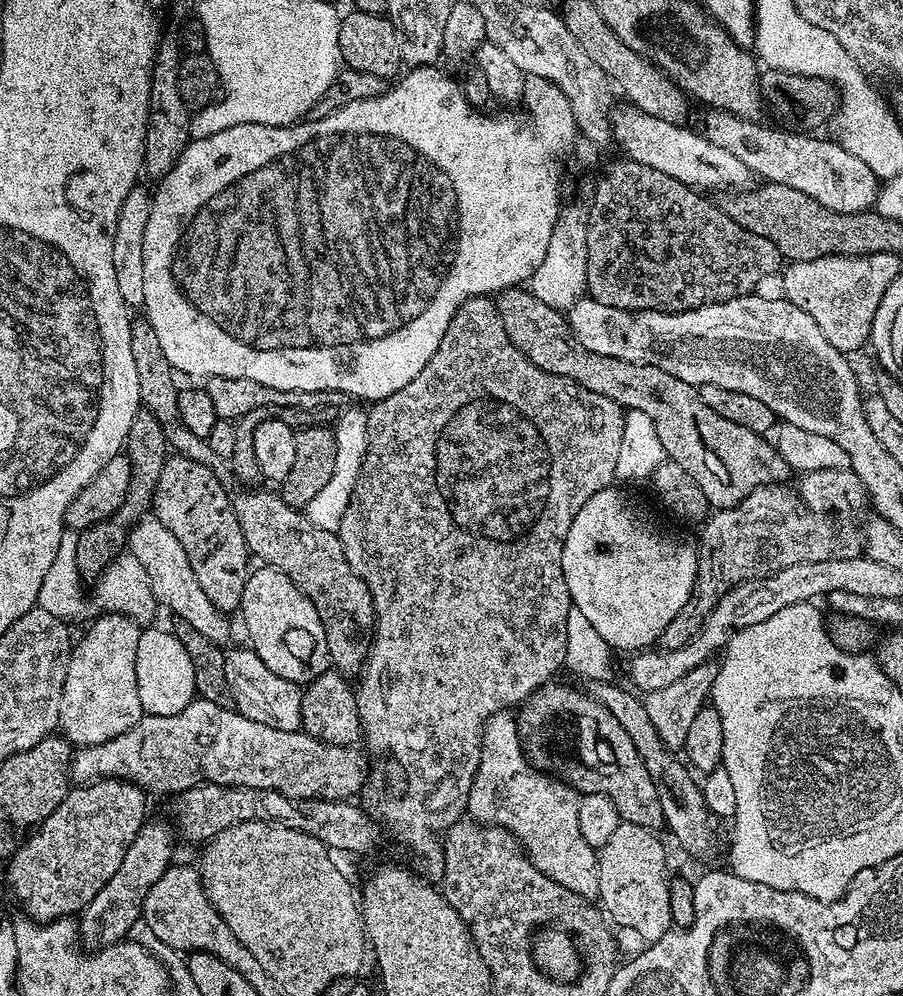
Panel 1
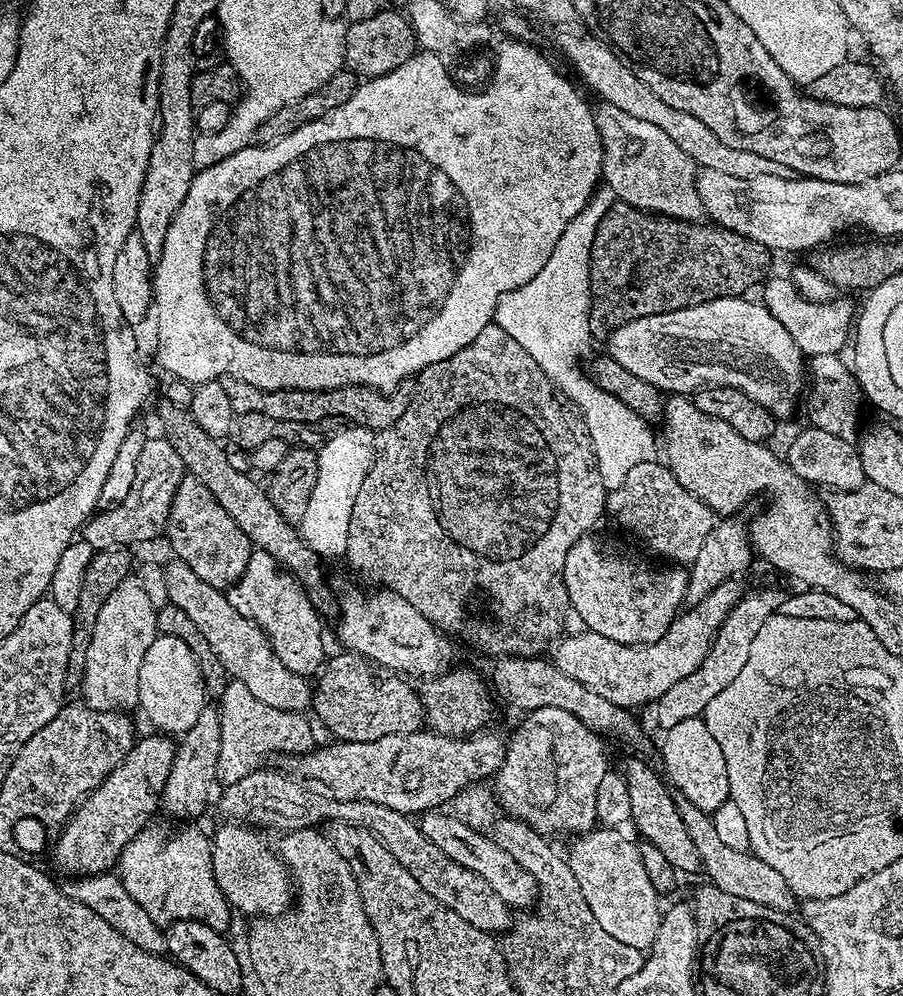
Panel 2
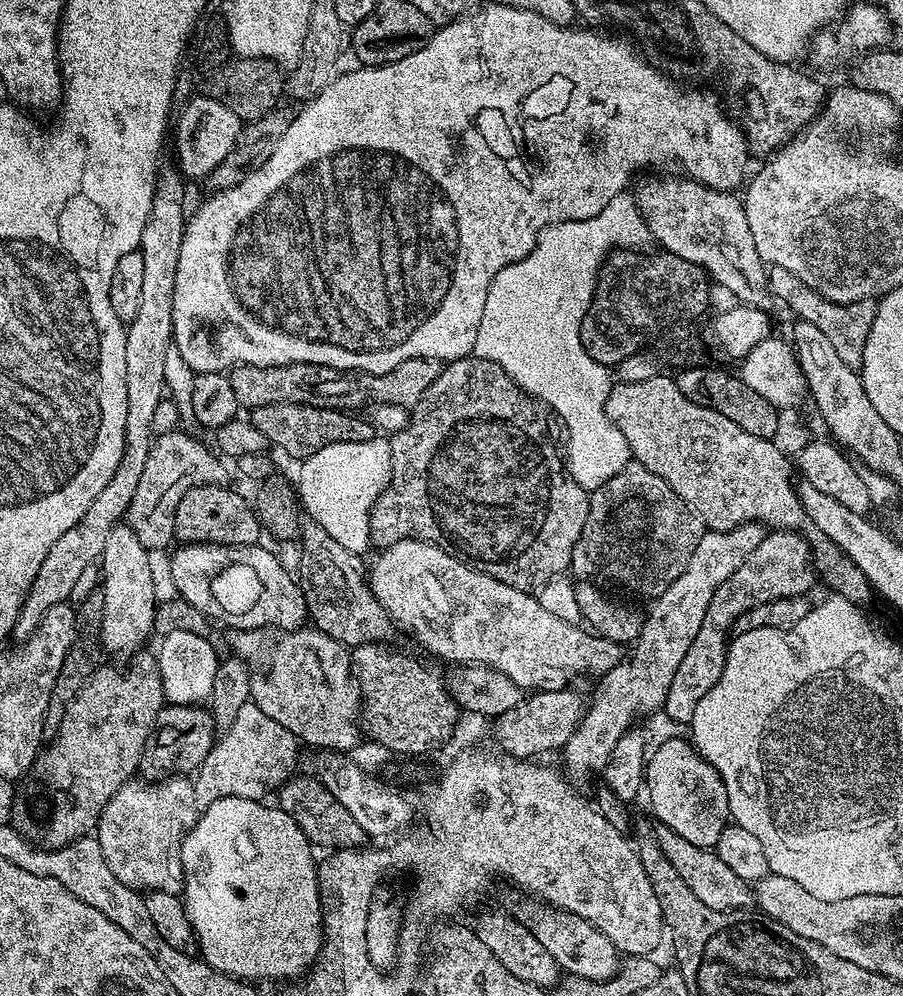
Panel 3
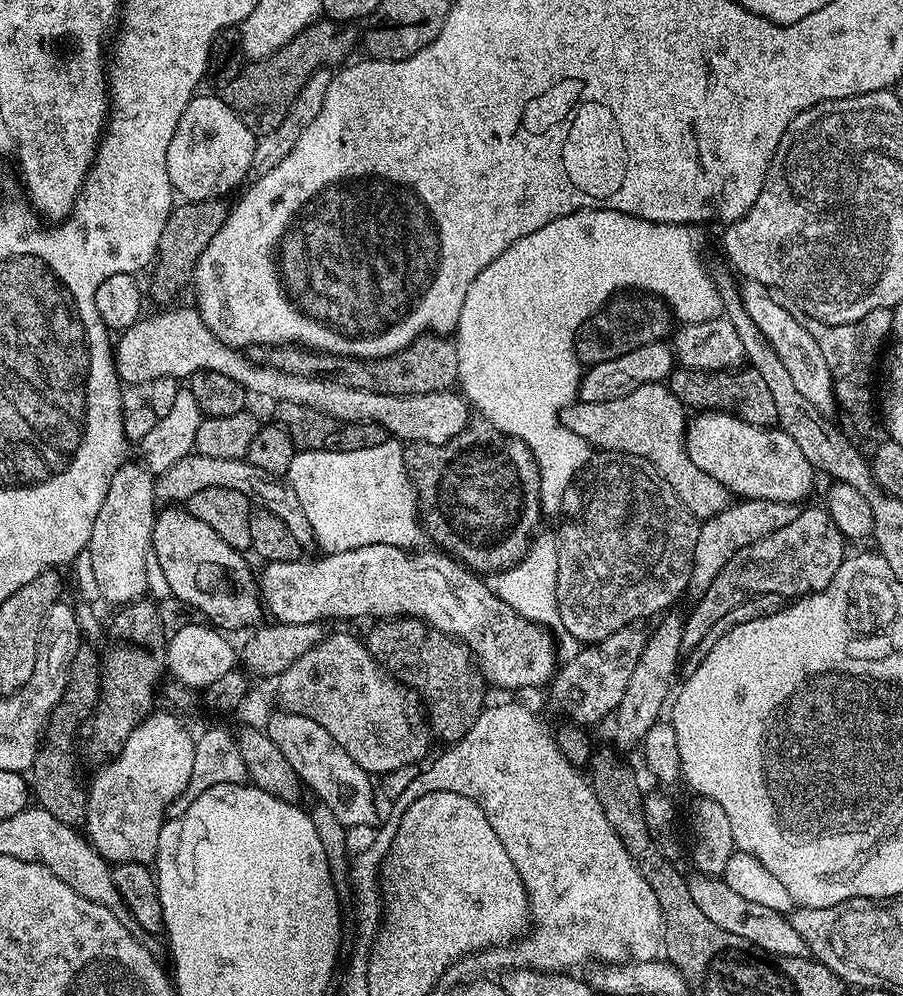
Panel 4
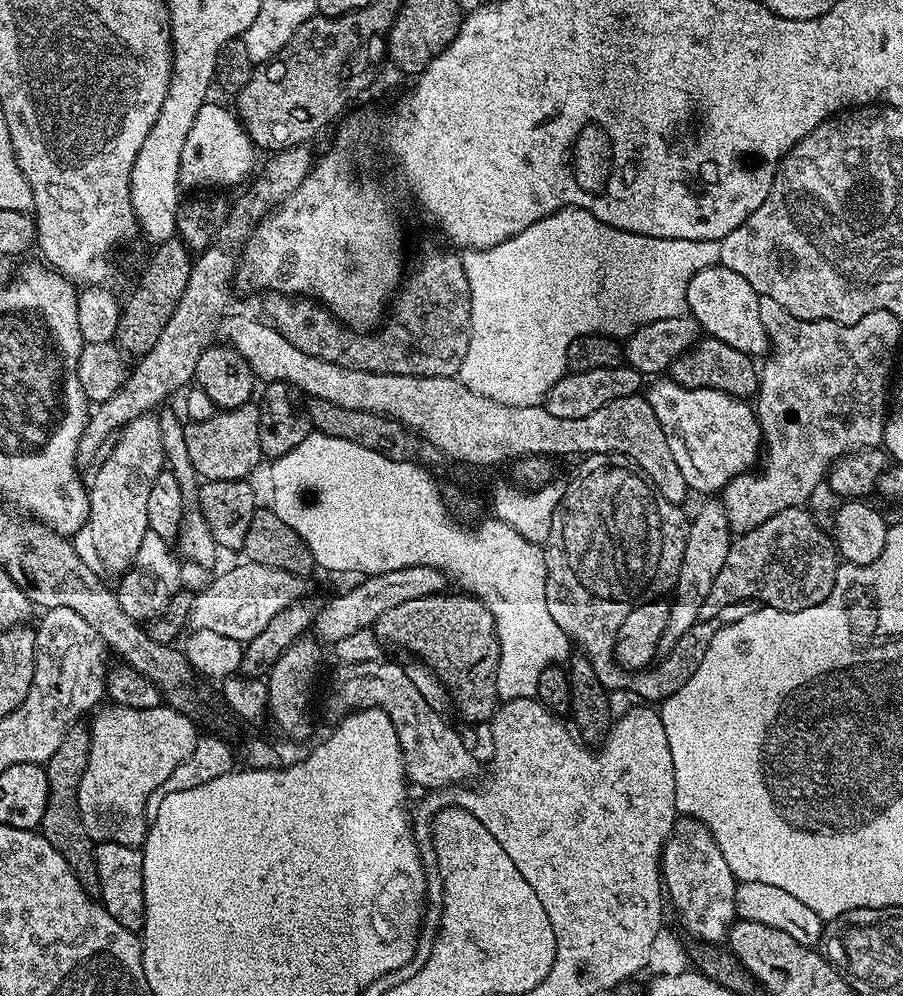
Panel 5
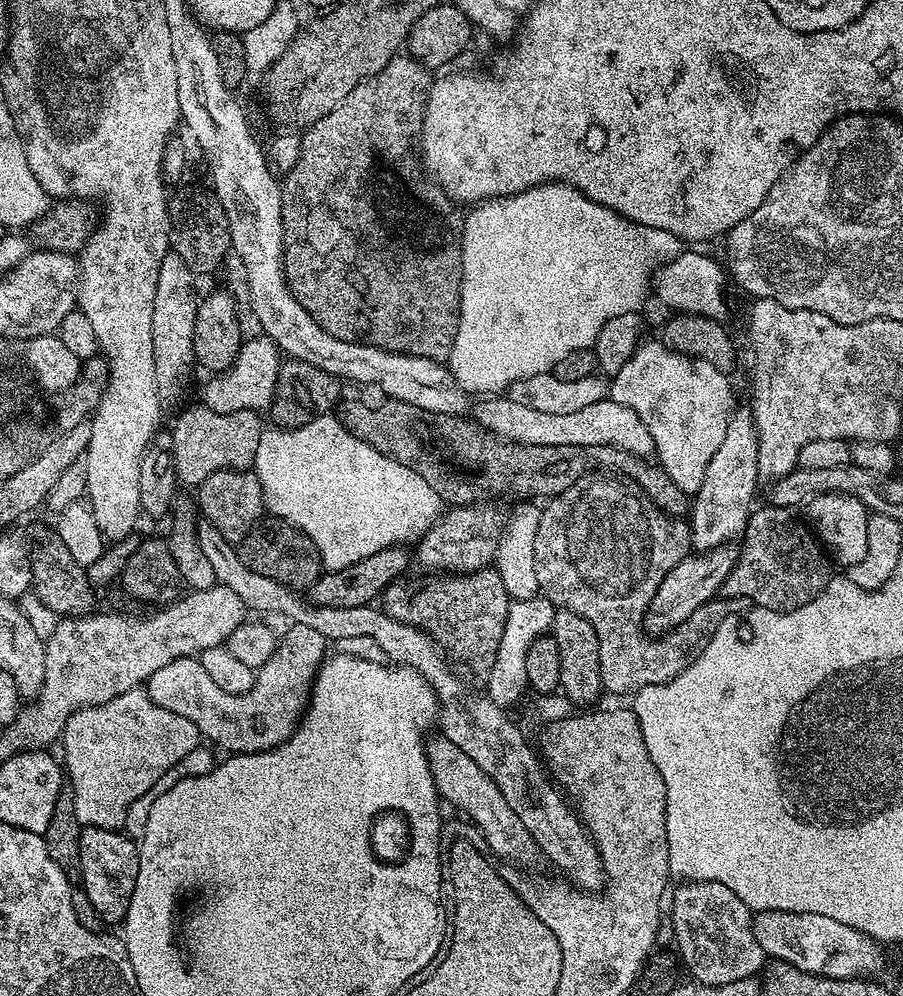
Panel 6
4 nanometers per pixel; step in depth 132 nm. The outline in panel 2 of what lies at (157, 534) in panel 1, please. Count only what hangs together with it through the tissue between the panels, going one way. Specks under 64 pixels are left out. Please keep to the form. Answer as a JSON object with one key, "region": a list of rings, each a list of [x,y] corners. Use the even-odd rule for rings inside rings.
{"region":[[[175,558],[169,560],[169,564],[163,565],[168,603],[180,607],[193,620],[194,626],[198,626],[202,638],[210,642],[210,650],[214,650],[222,666],[226,666],[229,677],[242,682],[254,698],[268,706],[287,712],[304,712],[312,703],[313,685],[278,662],[278,654],[274,654],[264,631],[250,618],[238,614],[221,589],[210,586],[210,582],[202,582],[186,562]]]}

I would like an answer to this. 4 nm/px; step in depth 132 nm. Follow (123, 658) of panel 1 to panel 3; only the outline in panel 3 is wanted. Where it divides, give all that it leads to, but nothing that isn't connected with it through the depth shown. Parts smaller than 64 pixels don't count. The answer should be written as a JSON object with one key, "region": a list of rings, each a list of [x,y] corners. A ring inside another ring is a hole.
{"region":[[[120,522],[116,528],[110,530],[110,538],[106,538],[106,550],[102,557],[104,564],[104,617],[102,618],[102,634],[100,642],[105,653],[112,656],[131,657],[141,651],[148,640],[148,635],[154,632],[154,614],[156,613],[157,598],[154,594],[154,582],[150,575],[149,549],[138,542],[134,530],[128,527],[127,523]]]}

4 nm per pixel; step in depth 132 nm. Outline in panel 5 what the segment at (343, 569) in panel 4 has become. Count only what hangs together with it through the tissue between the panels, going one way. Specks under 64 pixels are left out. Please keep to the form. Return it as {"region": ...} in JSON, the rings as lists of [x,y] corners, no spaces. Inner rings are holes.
{"region":[[[243,563],[226,569],[221,576],[214,577],[200,593],[197,591],[193,595],[188,619],[191,631],[214,630],[214,634],[246,642],[254,638],[254,634],[262,634],[262,630],[270,626],[270,618],[274,618],[274,614],[286,610],[305,595],[305,577],[295,576],[274,566]]]}

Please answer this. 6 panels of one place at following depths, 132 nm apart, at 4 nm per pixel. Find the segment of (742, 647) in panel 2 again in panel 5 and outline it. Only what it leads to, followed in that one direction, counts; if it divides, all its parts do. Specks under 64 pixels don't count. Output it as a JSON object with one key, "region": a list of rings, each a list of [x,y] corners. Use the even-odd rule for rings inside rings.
{"region":[[[807,507],[782,510],[782,514],[774,514],[774,518],[766,518],[762,526],[754,526],[754,530],[741,532],[733,539],[730,550],[726,554],[726,562],[718,578],[714,578],[714,586],[710,586],[710,594],[700,611],[701,617],[716,616],[723,608],[731,604],[740,604],[743,600],[756,600],[761,605],[778,610],[793,612],[806,610],[810,606],[818,606],[830,594],[834,586],[834,578],[838,567],[838,553],[831,535],[820,529],[820,524],[808,513]]]}

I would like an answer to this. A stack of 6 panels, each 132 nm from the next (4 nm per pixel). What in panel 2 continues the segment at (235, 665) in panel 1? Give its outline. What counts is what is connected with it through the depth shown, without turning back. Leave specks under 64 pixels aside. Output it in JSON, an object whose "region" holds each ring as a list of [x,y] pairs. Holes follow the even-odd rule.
{"region":[[[229,679],[224,692],[218,697],[218,711],[220,713],[220,753],[218,754],[216,779],[221,785],[233,784],[238,782],[238,778],[246,778],[246,774],[256,771],[261,763],[260,755],[263,752],[307,754],[317,747],[318,740],[312,733],[313,721],[311,719],[308,721],[304,712],[287,712],[268,706],[266,702],[260,702],[258,698],[254,698],[254,694],[250,694],[250,690],[246,690],[246,686],[242,686],[242,682],[237,680]]]}

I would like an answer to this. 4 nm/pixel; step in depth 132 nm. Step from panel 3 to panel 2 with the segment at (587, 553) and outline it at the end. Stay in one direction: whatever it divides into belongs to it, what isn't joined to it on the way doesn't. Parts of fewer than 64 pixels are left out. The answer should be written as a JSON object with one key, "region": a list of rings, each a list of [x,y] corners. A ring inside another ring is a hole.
{"region":[[[656,460],[638,462],[622,486],[611,489],[606,496],[606,512],[620,528],[637,536],[656,556],[665,556],[665,561],[676,566],[691,566],[702,550],[706,534],[710,534],[714,513],[707,508],[663,463]]]}

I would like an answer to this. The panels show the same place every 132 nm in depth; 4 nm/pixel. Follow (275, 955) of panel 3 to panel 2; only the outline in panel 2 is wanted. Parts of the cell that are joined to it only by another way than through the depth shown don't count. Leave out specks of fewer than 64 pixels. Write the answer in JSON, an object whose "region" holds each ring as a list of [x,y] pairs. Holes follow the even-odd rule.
{"region":[[[224,822],[221,825],[216,836],[214,832],[211,841],[216,881],[229,905],[237,913],[245,912],[248,918],[287,909],[294,884],[283,860],[273,849],[272,852],[268,849],[267,842],[256,833],[259,831],[255,827],[245,826],[239,822]]]}

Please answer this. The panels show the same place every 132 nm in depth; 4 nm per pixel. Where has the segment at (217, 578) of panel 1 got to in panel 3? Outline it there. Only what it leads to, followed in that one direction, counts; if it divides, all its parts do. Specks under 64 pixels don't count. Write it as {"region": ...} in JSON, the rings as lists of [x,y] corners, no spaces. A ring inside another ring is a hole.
{"region":[[[207,484],[194,486],[182,494],[182,502],[178,502],[178,510],[174,514],[174,536],[177,541],[185,544],[227,544],[233,548],[240,548],[243,544],[260,544],[262,529],[260,519],[256,516],[256,509],[240,492],[235,492],[232,486],[222,484]]]}

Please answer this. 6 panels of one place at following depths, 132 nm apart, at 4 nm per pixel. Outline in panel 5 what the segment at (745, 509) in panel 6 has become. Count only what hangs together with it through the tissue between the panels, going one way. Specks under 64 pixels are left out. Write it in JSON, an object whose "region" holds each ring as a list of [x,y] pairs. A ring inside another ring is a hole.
{"region":[[[716,498],[705,500],[708,501],[697,510],[696,517],[691,517],[688,525],[686,550],[682,554],[682,566],[678,570],[674,595],[670,600],[670,622],[666,622],[666,631],[662,634],[660,643],[660,652],[664,654],[695,626],[696,620],[701,619],[700,611],[710,594],[710,586],[714,586],[714,578],[718,578],[718,573],[722,571],[726,554],[734,539],[734,533],[728,527],[723,503]]]}

